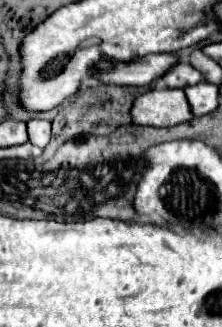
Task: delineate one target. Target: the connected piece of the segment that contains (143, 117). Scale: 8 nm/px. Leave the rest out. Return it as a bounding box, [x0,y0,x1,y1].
[132,88,194,126]

